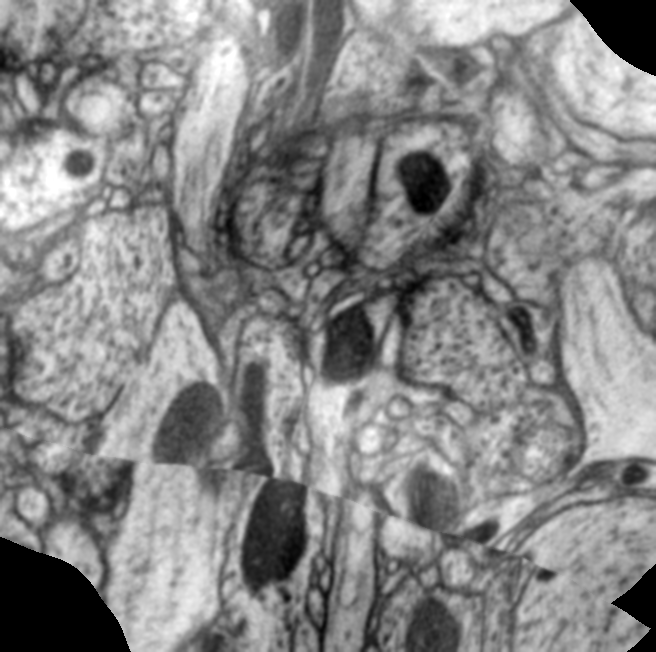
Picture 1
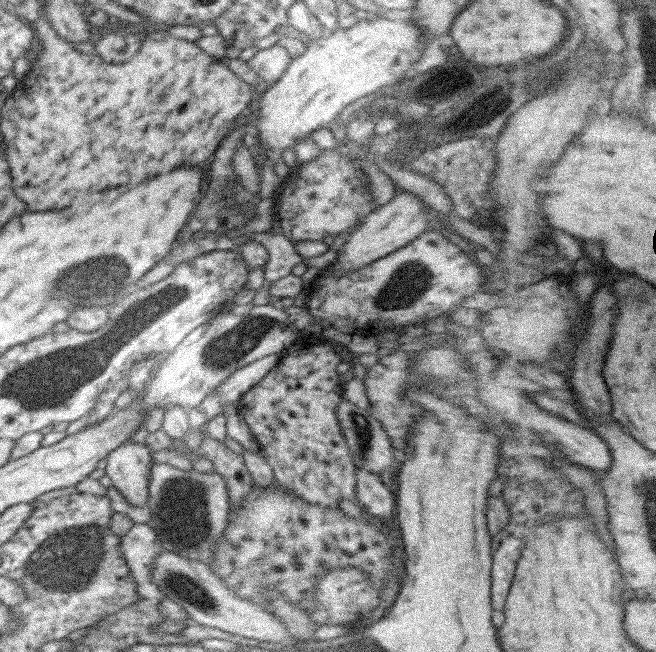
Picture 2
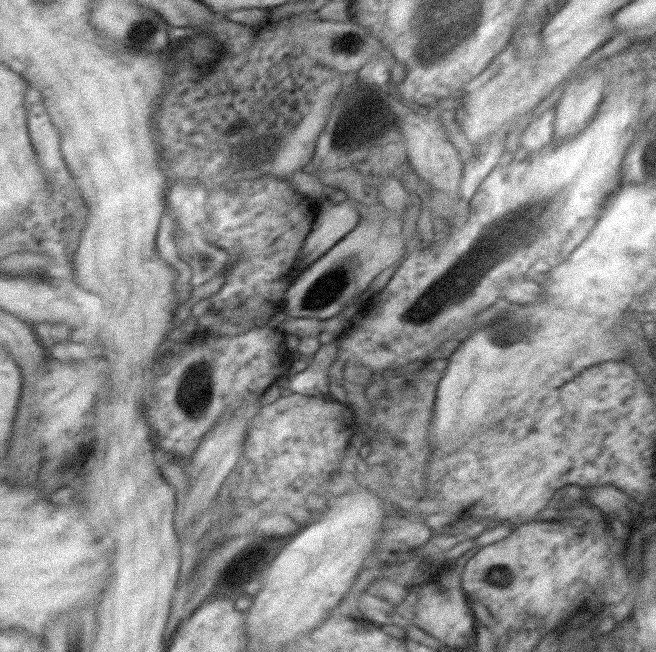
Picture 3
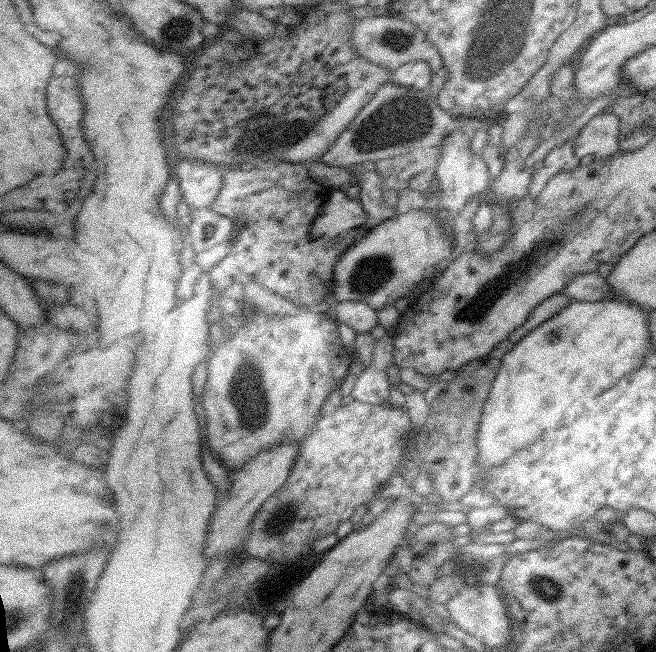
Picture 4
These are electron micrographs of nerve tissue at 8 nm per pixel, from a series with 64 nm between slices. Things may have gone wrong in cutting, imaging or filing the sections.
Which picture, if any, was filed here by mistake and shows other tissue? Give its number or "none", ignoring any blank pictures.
none

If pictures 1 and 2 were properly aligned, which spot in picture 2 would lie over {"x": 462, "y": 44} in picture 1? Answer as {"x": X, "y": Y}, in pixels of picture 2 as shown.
{"x": 561, "y": 227}

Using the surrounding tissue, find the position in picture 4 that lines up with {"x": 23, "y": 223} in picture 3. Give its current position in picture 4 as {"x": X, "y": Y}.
{"x": 28, "y": 182}

